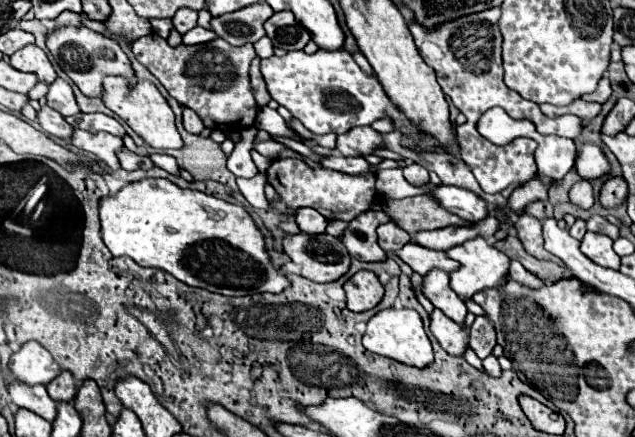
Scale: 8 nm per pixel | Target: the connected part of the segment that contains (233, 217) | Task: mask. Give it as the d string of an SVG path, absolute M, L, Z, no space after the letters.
M142 179L122 187L114 197L102 199L100 221L102 241L114 257L124 255L134 259L142 267L162 269L190 287L222 293L226 297L252 293L282 293L286 287L290 287L286 275L272 265L272 259L266 251L264 235L244 207L226 203L200 191L180 189L166 179Z

